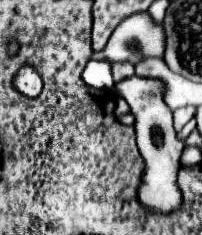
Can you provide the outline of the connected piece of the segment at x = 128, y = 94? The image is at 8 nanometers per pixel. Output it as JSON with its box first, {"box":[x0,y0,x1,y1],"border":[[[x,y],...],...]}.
{"box":[116,76,184,214],"border":[[[132,76],[116,84],[120,96],[128,102],[130,112],[134,116],[134,130],[136,130],[136,144],[140,156],[144,160],[144,172],[138,184],[138,202],[152,214],[172,214],[182,206],[182,192],[178,188],[176,176],[180,170],[180,154],[184,150],[184,142],[176,136],[172,126],[172,112],[162,100],[162,86],[160,80],[148,80],[140,76]]]}

